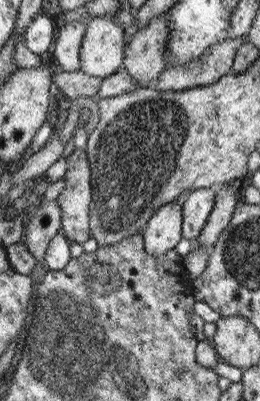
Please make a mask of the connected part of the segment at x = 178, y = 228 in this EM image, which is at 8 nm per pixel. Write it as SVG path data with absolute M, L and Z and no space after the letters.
M168 202L160 206L152 218L148 220L148 228L144 232L144 248L148 254L160 256L168 250L174 250L182 240L182 206L178 202Z

